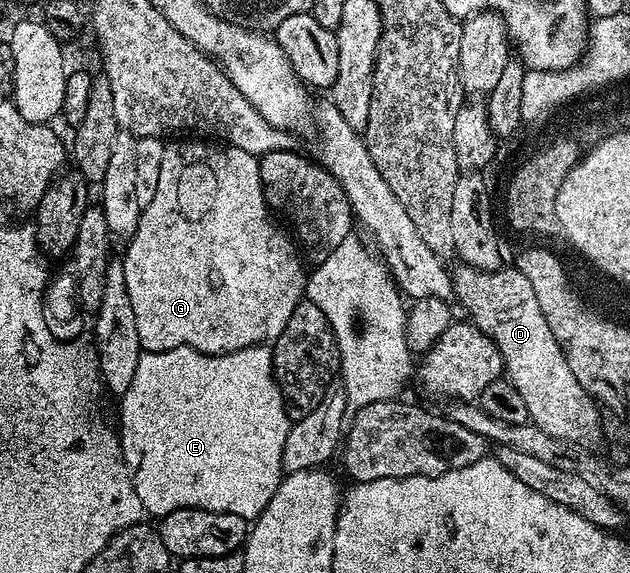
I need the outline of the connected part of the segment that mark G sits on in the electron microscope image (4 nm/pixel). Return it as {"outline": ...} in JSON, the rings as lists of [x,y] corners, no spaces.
{"outline":[[[192,138],[169,143],[162,154],[162,170],[158,170],[158,190],[154,190],[154,202],[150,202],[150,206],[142,209],[136,232],[127,244],[128,249],[122,253],[126,290],[130,294],[130,306],[134,306],[134,322],[138,325],[138,338],[141,349],[144,350],[193,348],[206,356],[221,356],[255,344],[267,345],[276,341],[282,330],[286,330],[286,322],[290,322],[290,314],[294,314],[294,306],[298,306],[298,302],[306,296],[305,261],[293,237],[270,215],[262,190],[260,161],[246,150],[217,146],[212,142],[197,142]]]}

